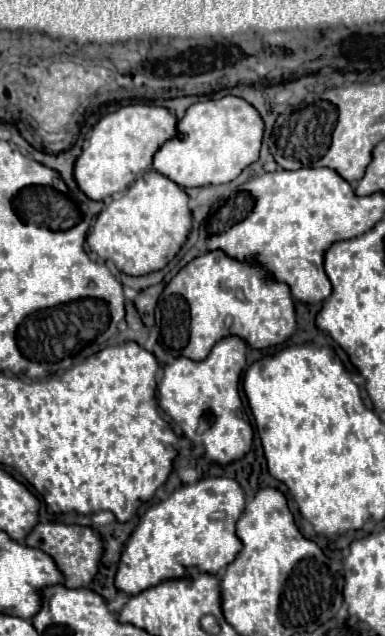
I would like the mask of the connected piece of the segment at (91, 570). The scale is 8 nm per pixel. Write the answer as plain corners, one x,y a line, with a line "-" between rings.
50,522
50,524
36,524
36,528
26,538
26,544
32,548
38,548
46,554
50,554
58,568
62,570
66,578
68,588
82,588
88,586
98,572
98,562
104,552
102,536
90,528
90,526
76,526
76,524
62,524
62,522

